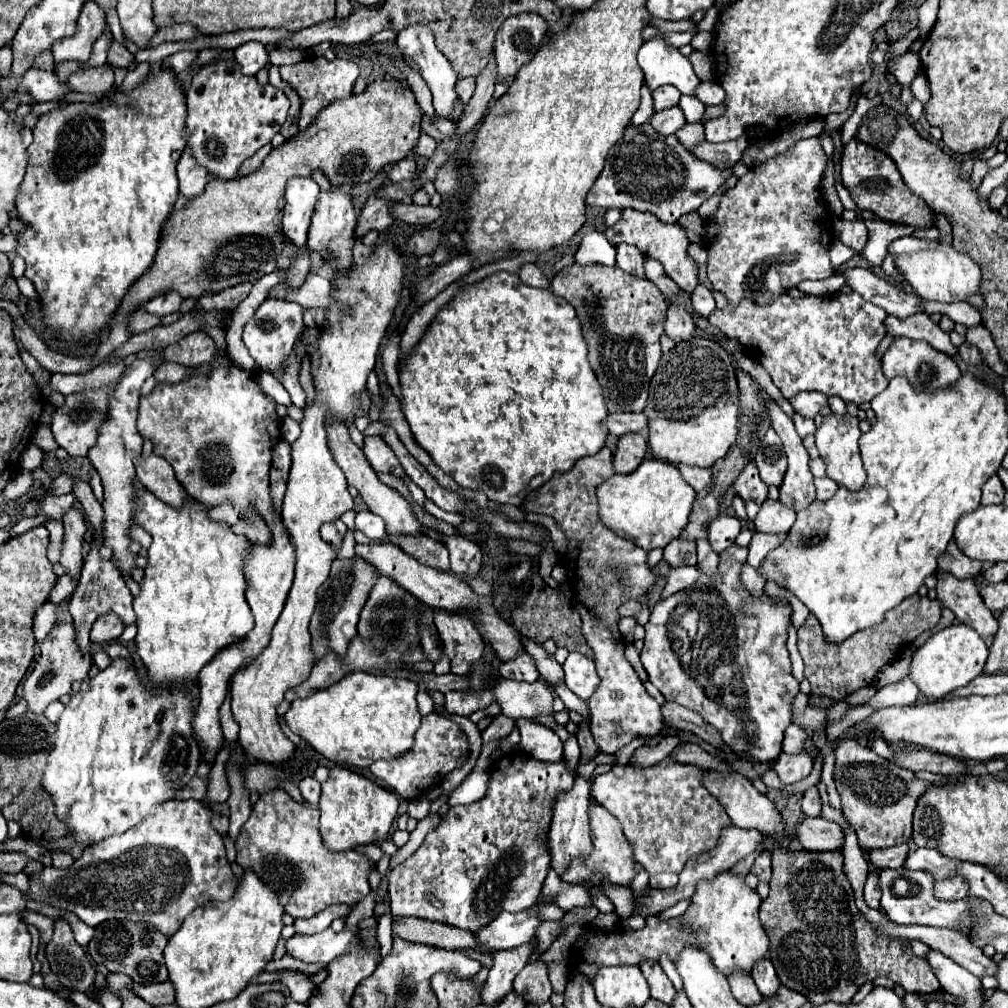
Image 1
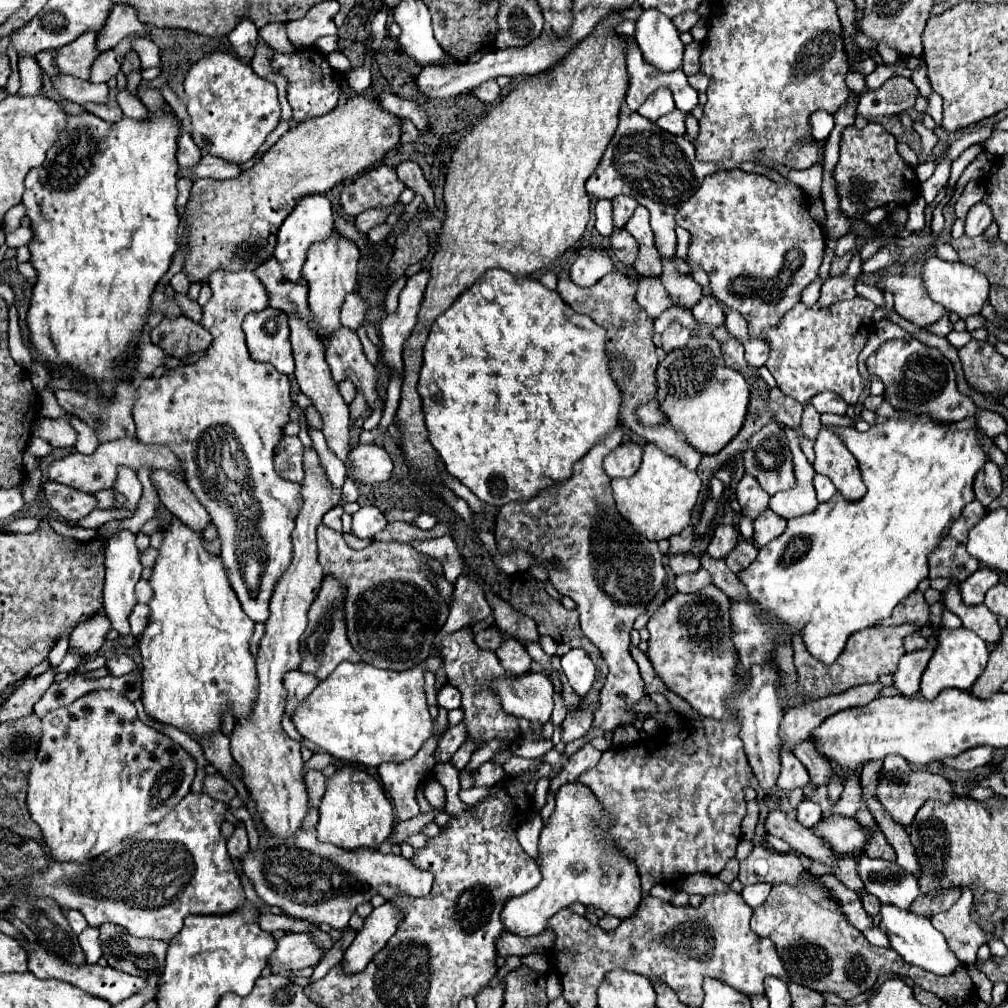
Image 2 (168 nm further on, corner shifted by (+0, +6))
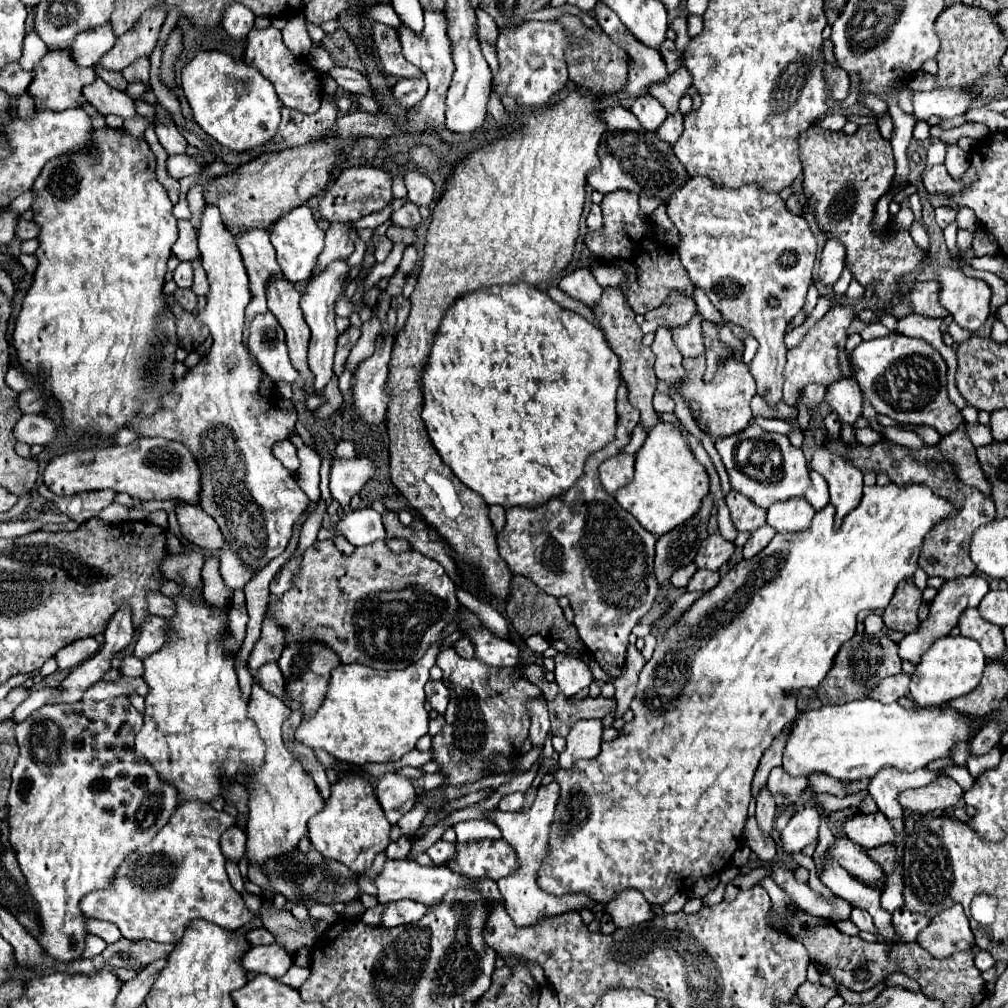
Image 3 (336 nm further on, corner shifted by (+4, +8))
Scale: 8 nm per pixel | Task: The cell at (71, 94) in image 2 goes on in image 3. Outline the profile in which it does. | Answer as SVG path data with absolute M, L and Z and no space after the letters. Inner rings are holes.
M97 78L91 86L85 86L83 96L87 98L87 102L93 108L97 108L105 116L115 114L115 116L121 116L123 120L129 120L137 114L135 112L135 100L131 100L125 92L111 88L101 78Z

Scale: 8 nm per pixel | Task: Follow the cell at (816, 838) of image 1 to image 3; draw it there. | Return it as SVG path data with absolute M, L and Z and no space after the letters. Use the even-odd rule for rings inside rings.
M883 812L851 816L843 824L843 832L847 834L847 838L857 842L865 850L877 848L883 844L893 844L897 838L893 824Z

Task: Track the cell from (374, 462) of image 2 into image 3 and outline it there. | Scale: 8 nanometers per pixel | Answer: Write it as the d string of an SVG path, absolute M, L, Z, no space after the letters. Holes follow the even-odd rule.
M355 456L351 460L333 460L329 490L331 498L339 504L349 504L351 496L357 494L369 478L375 474L375 464L365 456Z

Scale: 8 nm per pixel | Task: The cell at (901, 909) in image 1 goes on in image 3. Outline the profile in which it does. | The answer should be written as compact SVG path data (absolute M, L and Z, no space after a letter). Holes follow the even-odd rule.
M837 836L827 852L831 858L837 858L837 862L841 862L841 866L845 866L845 870L849 870L849 874L853 874L855 878L875 882L881 882L885 878L881 866L877 866L861 846L845 836Z

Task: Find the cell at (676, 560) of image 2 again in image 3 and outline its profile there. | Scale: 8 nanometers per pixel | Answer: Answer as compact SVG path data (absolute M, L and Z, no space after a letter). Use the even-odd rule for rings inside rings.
M689 564L685 568L679 568L675 570L675 574L671 576L671 584L677 586L677 588L685 588L689 584L689 580L693 578L693 574L697 572L697 566L695 564Z

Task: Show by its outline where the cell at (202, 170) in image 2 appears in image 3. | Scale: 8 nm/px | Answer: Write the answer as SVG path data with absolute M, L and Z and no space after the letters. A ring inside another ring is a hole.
M173 154L167 158L167 172L171 178L181 180L189 174L195 174L197 170L199 170L199 166L197 166L195 158L191 158L187 154Z

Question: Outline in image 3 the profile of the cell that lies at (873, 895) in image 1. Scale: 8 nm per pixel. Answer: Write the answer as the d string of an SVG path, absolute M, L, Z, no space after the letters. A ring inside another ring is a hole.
M853 910L851 912L851 922L859 928L859 930L865 930L865 932L871 932L871 934L875 934L875 936L879 936L877 934L877 928L873 926L873 918L869 918L869 914L865 914L865 910Z

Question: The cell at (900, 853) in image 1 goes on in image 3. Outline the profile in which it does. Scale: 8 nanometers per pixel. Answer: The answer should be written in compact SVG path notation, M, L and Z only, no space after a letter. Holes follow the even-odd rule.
M883 844L883 846L877 846L873 850L867 850L869 858L873 858L873 862L877 862L881 866L881 870L885 870L885 874L891 874L893 868L897 866L897 848L895 846L889 846L889 844Z

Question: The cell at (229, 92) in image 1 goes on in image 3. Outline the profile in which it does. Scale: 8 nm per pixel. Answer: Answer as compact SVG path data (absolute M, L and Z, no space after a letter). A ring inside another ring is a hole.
M199 52L183 68L181 86L195 122L221 146L243 152L257 148L275 136L281 120L281 100L257 68L237 62L225 52Z

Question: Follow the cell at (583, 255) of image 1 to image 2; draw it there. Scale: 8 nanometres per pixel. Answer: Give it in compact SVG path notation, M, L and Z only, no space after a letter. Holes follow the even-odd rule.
M593 246L587 256L579 256L571 266L571 280L581 286L593 286L605 272L613 270L613 260L607 248Z

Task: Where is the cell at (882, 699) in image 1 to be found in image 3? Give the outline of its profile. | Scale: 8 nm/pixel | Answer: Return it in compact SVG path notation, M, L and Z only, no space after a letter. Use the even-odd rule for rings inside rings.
M961 576L961 578L955 578L955 580L945 580L945 584L939 588L939 594L935 596L935 600L931 604L929 618L923 620L915 632L907 634L899 642L899 656L901 656L901 660L909 660L913 664L919 664L921 656L925 654L925 650L935 640L947 636L951 632L951 628L957 626L957 620L959 620L959 616L961 616L961 612L965 608L977 608L987 592L989 592L989 586L987 586L985 578L981 578L981 576Z

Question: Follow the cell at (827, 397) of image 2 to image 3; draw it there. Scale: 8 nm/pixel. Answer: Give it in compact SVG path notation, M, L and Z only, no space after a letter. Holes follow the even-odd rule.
M843 378L841 382L833 382L833 386L827 388L825 400L831 404L831 410L839 414L839 420L843 424L853 426L863 412L863 394L857 382L853 382L853 378Z

